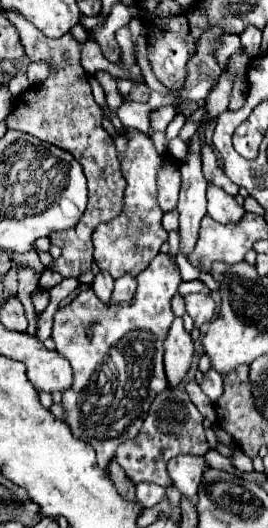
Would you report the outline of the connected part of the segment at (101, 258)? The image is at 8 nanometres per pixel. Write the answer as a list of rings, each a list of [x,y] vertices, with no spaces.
[[[129,128],[123,132],[123,136],[127,138],[127,150],[121,158],[121,172],[127,180],[123,210],[117,218],[99,224],[91,234],[95,246],[95,264],[113,278],[121,278],[125,274],[137,276],[157,256],[161,244],[167,240],[167,230],[161,226],[163,212],[159,212],[159,204],[155,200],[155,176],[163,164],[163,158],[157,154],[145,132]]]

